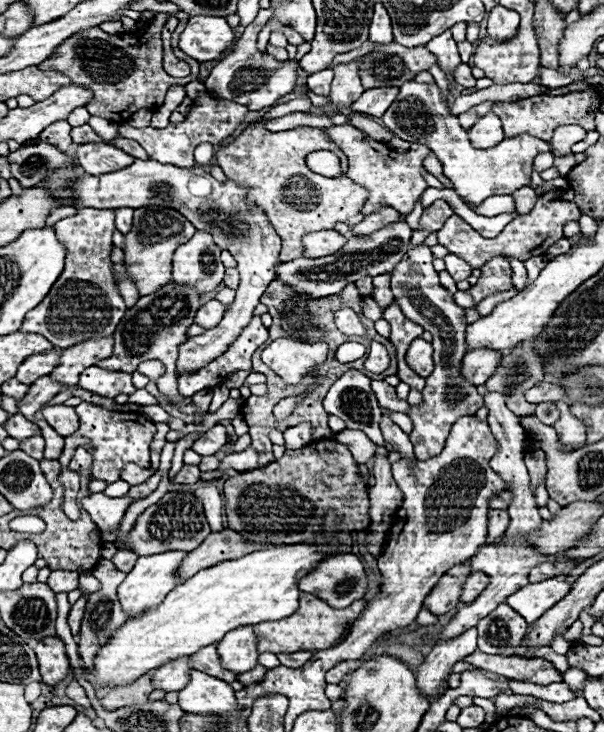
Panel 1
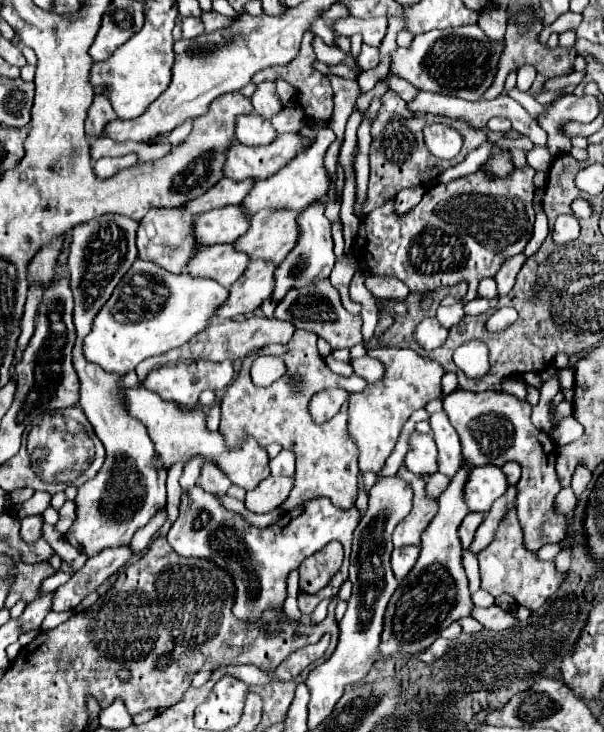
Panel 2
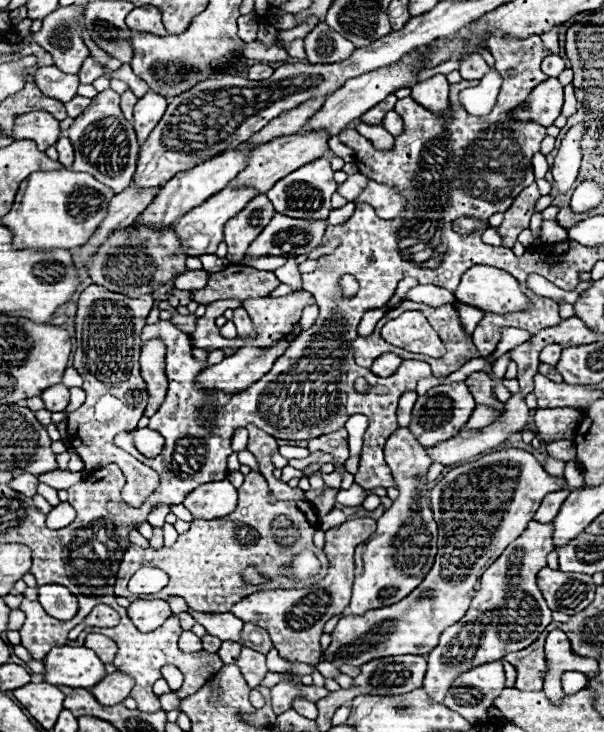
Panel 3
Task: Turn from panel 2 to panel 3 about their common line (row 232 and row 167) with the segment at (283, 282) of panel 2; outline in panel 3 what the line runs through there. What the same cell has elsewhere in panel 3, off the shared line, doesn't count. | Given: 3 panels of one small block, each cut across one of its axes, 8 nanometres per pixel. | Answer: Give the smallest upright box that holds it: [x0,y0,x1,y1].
[266,156,338,220]

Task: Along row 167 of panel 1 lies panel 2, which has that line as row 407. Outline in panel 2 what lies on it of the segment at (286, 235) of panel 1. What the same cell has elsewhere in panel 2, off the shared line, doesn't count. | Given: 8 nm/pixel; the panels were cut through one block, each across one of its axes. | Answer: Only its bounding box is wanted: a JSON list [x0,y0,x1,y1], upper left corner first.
[220,330,364,512]

